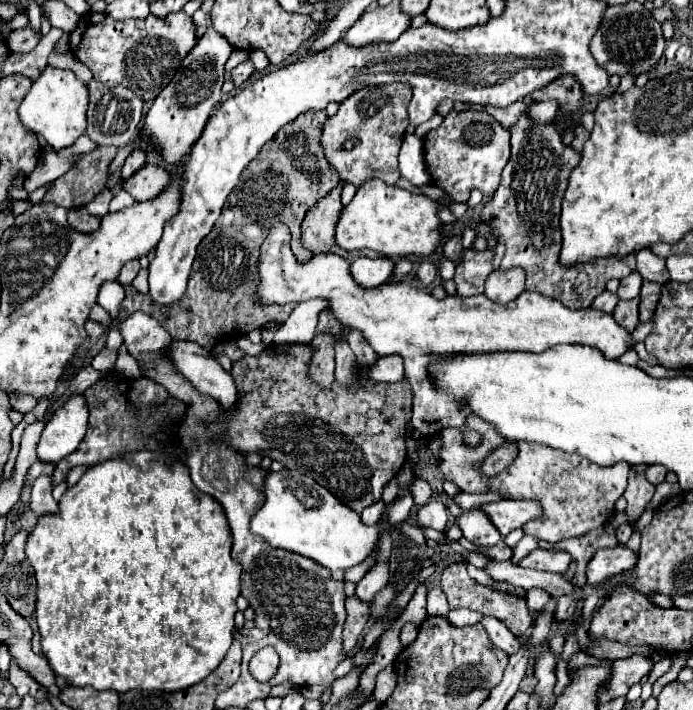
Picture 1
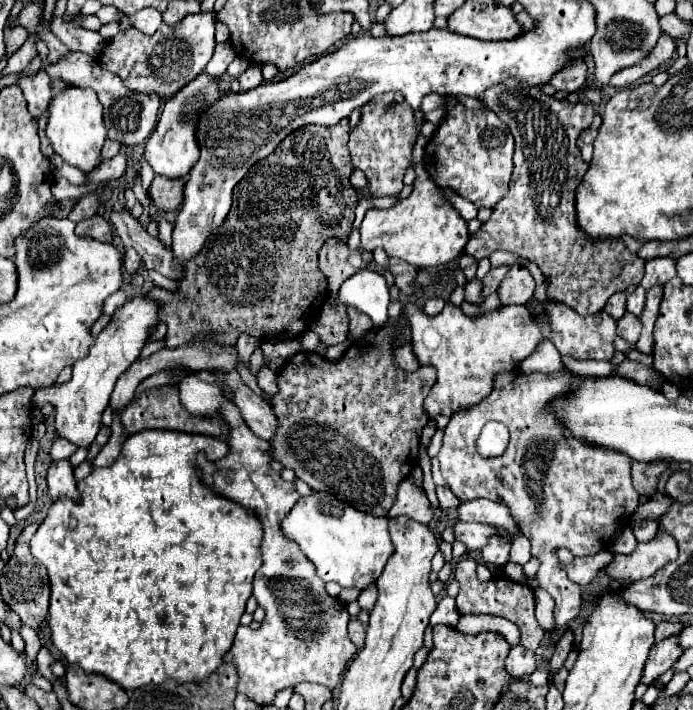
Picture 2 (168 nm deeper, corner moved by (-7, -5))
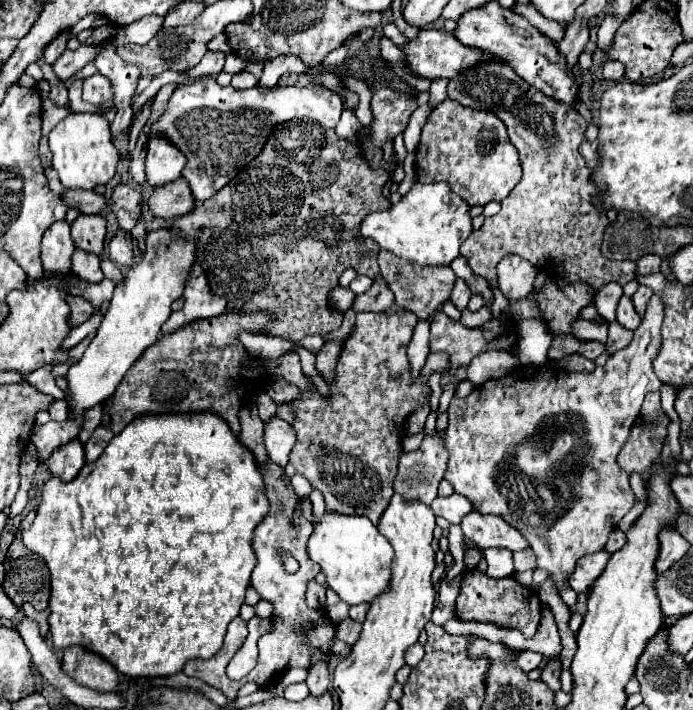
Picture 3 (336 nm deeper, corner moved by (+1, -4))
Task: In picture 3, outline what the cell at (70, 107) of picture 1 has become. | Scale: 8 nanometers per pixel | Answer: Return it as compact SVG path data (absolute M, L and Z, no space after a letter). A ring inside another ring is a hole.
M72 113L50 131L48 141L54 153L52 165L58 171L64 187L94 189L98 185L108 185L114 179L120 155L110 141L110 125L102 115Z

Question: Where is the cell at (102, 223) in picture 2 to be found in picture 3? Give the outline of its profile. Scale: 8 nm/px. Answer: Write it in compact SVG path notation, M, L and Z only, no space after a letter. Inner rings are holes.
M80 215L72 225L72 241L78 249L100 255L104 249L106 219L102 215Z

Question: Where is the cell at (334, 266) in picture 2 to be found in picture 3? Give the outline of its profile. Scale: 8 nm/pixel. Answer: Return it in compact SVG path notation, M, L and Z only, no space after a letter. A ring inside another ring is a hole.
M336 287L330 295L330 303L338 311L348 311L352 307L354 299L356 299L356 293L352 293L350 289L344 289L344 287Z

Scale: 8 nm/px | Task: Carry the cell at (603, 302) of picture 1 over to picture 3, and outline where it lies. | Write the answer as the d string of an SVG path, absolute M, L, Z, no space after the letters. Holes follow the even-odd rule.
M608 283L596 293L594 305L598 313L604 317L604 321L608 323L616 321L616 307L618 307L620 297L622 297L622 287L618 283Z

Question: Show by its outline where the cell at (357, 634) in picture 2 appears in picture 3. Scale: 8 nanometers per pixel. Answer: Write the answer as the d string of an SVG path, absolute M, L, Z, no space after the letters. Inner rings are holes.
M346 619L342 621L338 627L336 627L336 637L348 645L354 645L360 637L360 631L362 631L362 625L352 621L352 619Z

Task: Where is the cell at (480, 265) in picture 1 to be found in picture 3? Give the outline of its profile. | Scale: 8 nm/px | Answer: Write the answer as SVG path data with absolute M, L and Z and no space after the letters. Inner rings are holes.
M456 279L456 285L454 285L452 295L450 295L450 301L456 305L456 309L464 311L468 301L470 301L470 297L472 297L472 291L470 291L468 283L464 283L462 279Z

